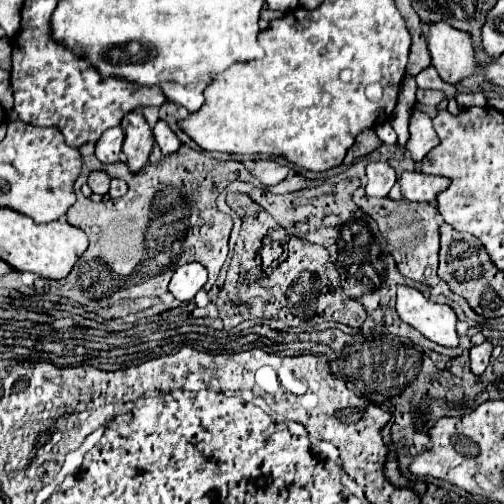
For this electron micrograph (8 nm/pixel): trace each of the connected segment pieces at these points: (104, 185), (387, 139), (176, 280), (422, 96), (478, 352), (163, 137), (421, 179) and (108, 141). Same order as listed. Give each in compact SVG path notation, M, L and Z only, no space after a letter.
M91 172L87 184L89 184L89 188L93 190L93 194L105 196L107 190L109 190L109 182L111 182L111 178L109 178L105 172Z
M385 122L383 124L379 124L375 127L375 132L379 139L384 144L396 144L397 143L397 135L393 130L390 123Z
M189 262L181 268L171 278L169 292L179 300L179 302L191 302L195 294L207 284L207 270L203 264Z
M417 90L417 102L425 106L437 106L445 94L441 90Z
M483 342L483 344L471 348L471 352L469 352L469 354L471 354L471 372L473 372L475 376L481 376L481 374L485 372L485 368L489 366L491 350L493 350L491 342Z
M159 120L159 122L155 124L153 134L155 134L155 142L157 142L157 146L161 148L163 156L171 156L173 152L179 150L179 146L181 146L179 138L173 134L173 130L171 130L163 120Z
M403 172L399 178L403 198L411 202L435 202L437 194L449 186L447 178L429 176L423 172Z
M109 128L109 132L105 132L105 136L101 136L101 140L97 142L97 150L95 156L99 158L99 162L103 164L113 164L121 160L121 140L123 140L123 132L121 128Z

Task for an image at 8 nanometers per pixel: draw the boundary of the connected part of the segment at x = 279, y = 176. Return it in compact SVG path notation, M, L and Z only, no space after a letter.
M257 160L253 164L253 168L251 168L251 174L257 176L267 186L273 186L273 184L283 182L289 176L289 172L291 172L289 166L279 164L275 160Z

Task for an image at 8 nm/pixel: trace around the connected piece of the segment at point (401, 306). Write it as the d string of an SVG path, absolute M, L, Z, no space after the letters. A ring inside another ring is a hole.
M399 286L397 290L397 314L403 322L419 330L435 344L455 348L459 336L455 330L457 316L451 306L435 304L427 300L417 288Z

